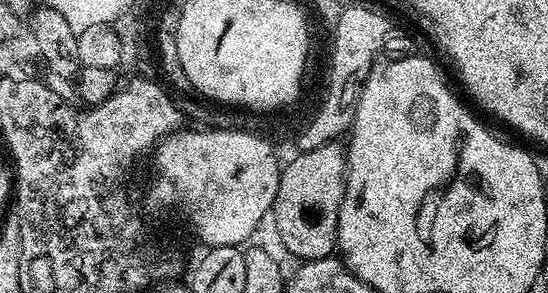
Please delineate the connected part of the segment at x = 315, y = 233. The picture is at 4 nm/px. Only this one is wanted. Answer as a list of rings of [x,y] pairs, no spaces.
[[[336,140],[329,144],[321,144],[321,148],[304,150],[296,153],[291,163],[282,167],[279,175],[279,187],[273,207],[275,230],[283,237],[283,246],[303,262],[312,262],[322,258],[330,258],[336,253],[339,244],[339,209],[347,187],[347,153],[344,143]]]

